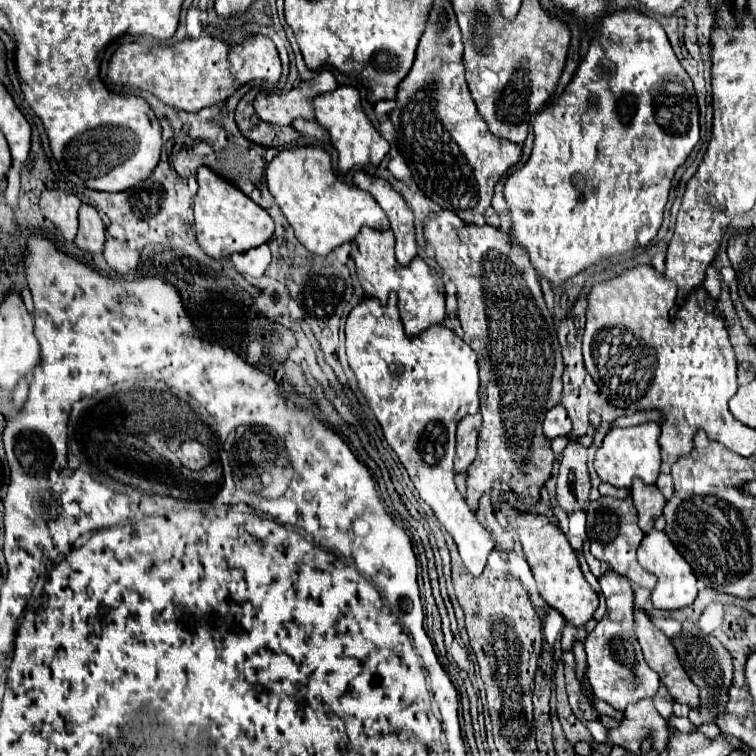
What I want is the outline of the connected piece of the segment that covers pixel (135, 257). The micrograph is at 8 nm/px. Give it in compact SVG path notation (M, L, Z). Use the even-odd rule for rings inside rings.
M109 237L105 241L105 259L109 263L111 269L115 269L117 273L127 273L129 269L135 269L137 267L137 261L139 261L139 251L133 251L129 249L129 245L125 241L119 241L119 239L113 239Z

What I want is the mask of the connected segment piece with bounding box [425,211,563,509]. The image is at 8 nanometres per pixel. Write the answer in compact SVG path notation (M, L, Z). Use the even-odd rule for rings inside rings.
M441 211L427 219L425 237L435 247L435 261L457 287L463 341L481 355L483 427L477 437L477 459L467 471L467 503L475 509L479 497L501 479L511 483L525 505L533 505L555 461L541 423L545 413L561 401L563 389L561 345L537 273L525 259L525 251L513 247L507 233L487 223L483 227L465 225L457 215Z

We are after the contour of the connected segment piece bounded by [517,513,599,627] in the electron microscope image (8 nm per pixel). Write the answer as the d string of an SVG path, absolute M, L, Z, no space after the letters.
M519 513L517 523L519 523L517 525L519 541L523 545L527 563L533 571L533 577L535 577L535 583L537 583L537 589L539 589L541 597L547 601L547 605L557 609L575 627L585 625L593 617L593 613L599 605L599 597L591 589L591 585L585 581L585 577L579 569L577 555L575 555L573 547L569 545L565 533L559 527L555 527L543 515Z

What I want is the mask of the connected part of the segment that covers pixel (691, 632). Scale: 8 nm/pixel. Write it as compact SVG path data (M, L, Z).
M697 627L685 629L679 635L673 637L673 645L677 649L679 661L683 669L687 671L689 679L699 687L701 695L701 707L689 711L689 721L699 727L703 723L711 723L717 719L719 713L725 711L725 701L727 701L727 689L733 679L733 661L731 655L725 653L725 647L711 635L711 633L701 633Z

